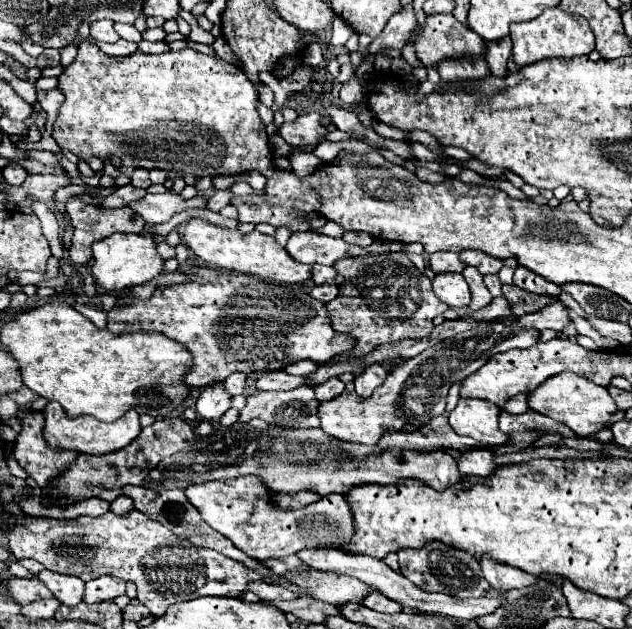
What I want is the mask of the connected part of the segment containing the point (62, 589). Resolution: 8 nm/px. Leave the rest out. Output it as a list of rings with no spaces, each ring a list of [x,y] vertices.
[[[42,570],[38,578],[46,584],[46,588],[66,606],[78,606],[84,594],[84,582],[76,576],[66,576],[50,570]]]

